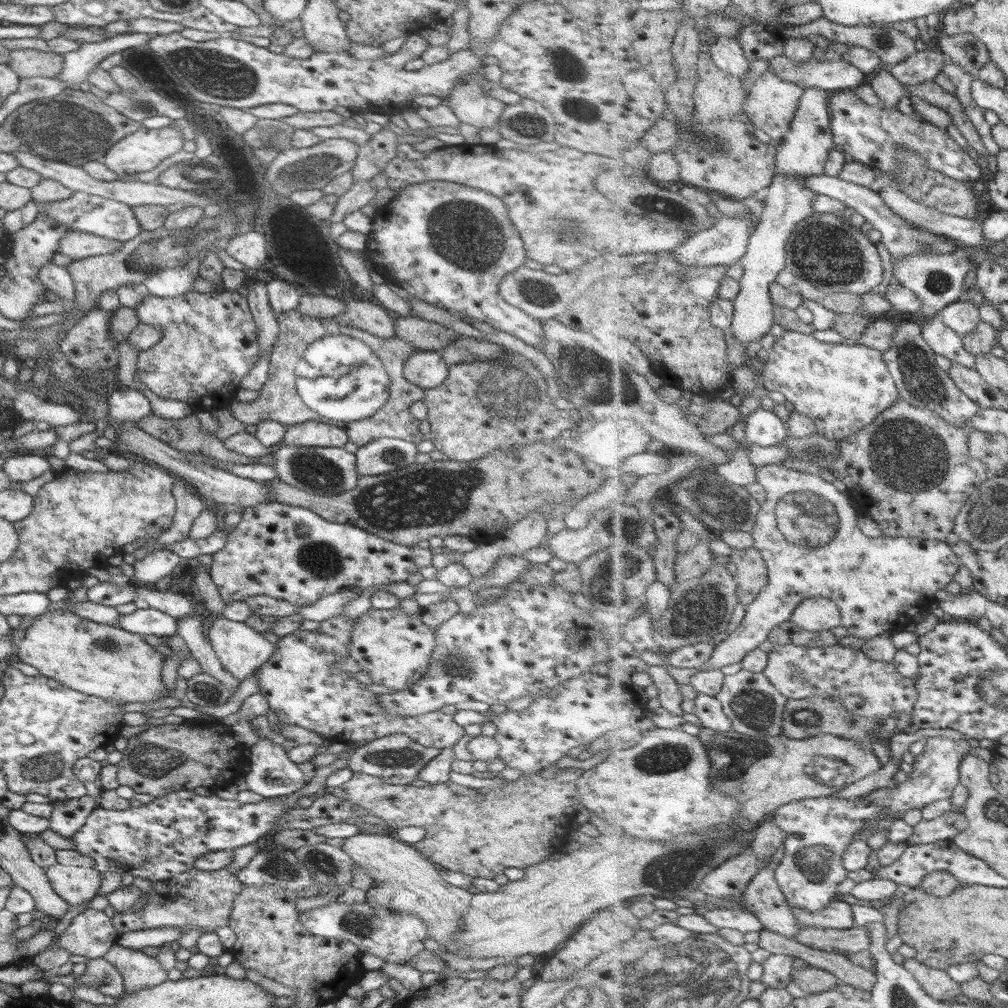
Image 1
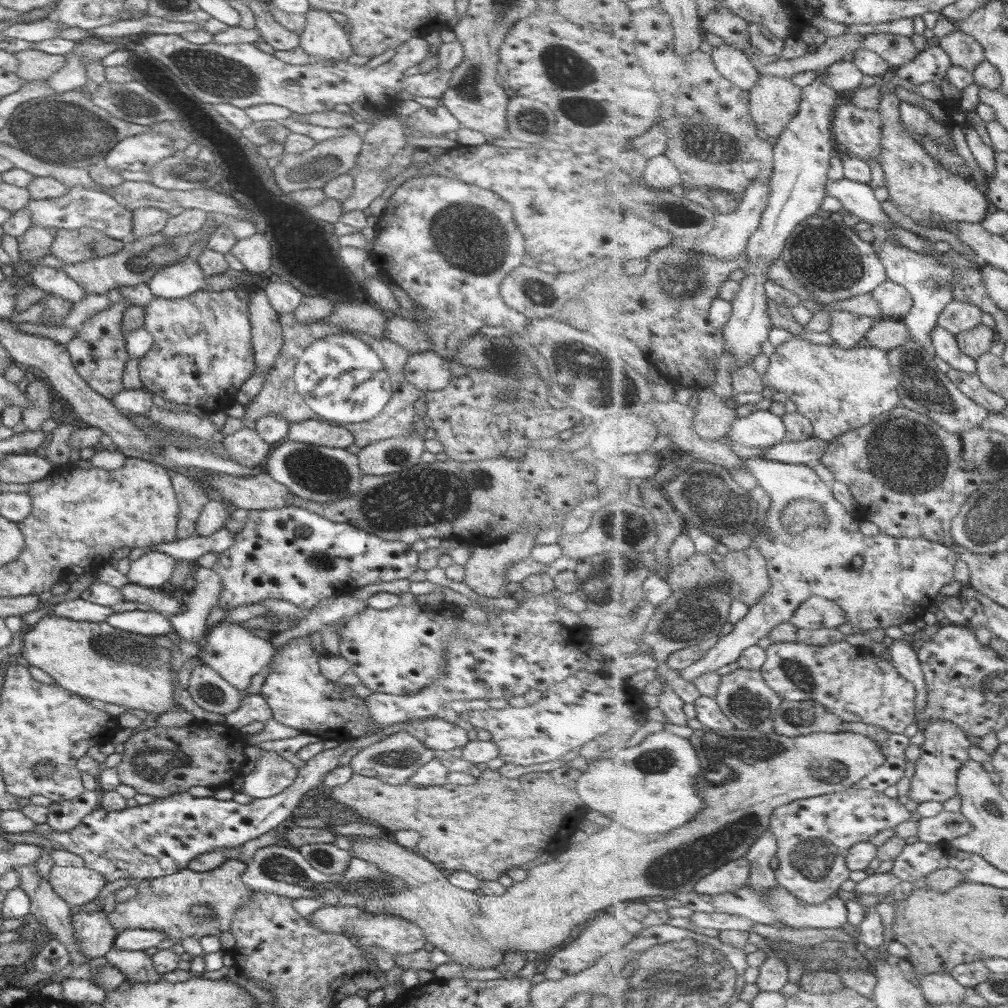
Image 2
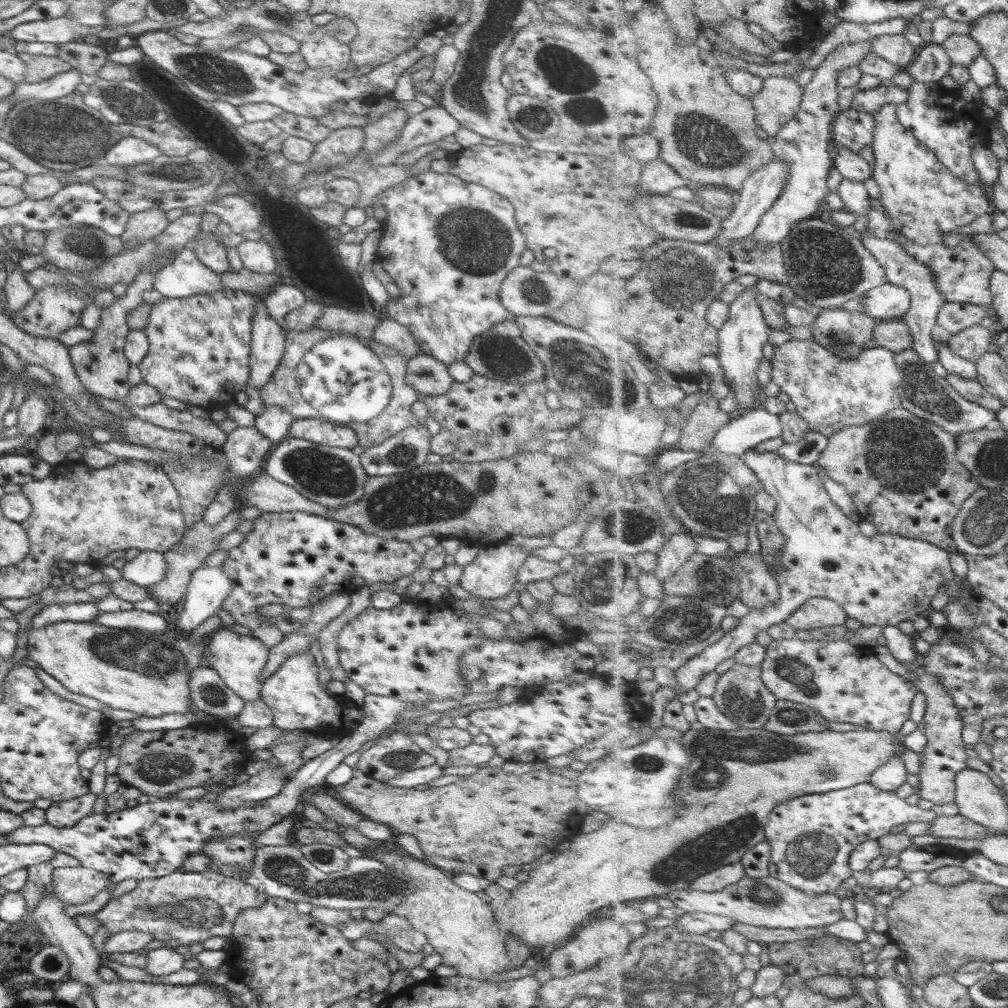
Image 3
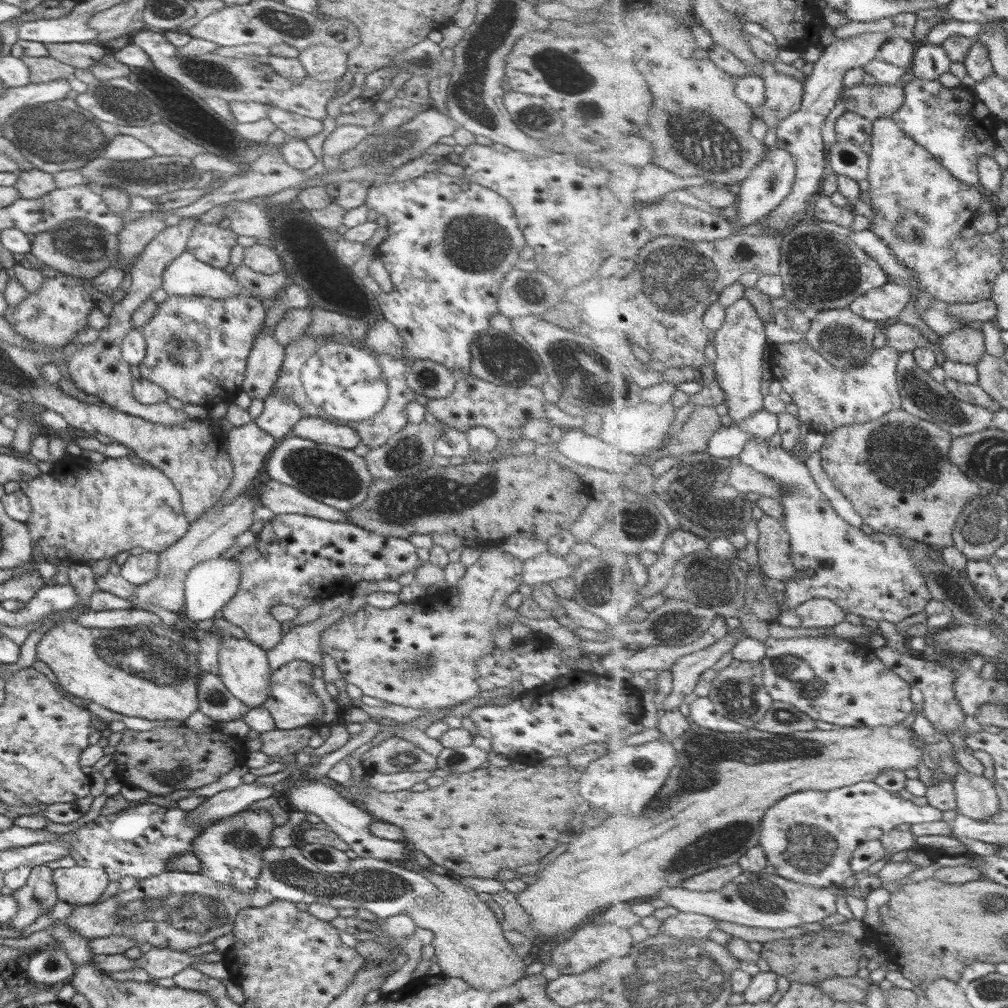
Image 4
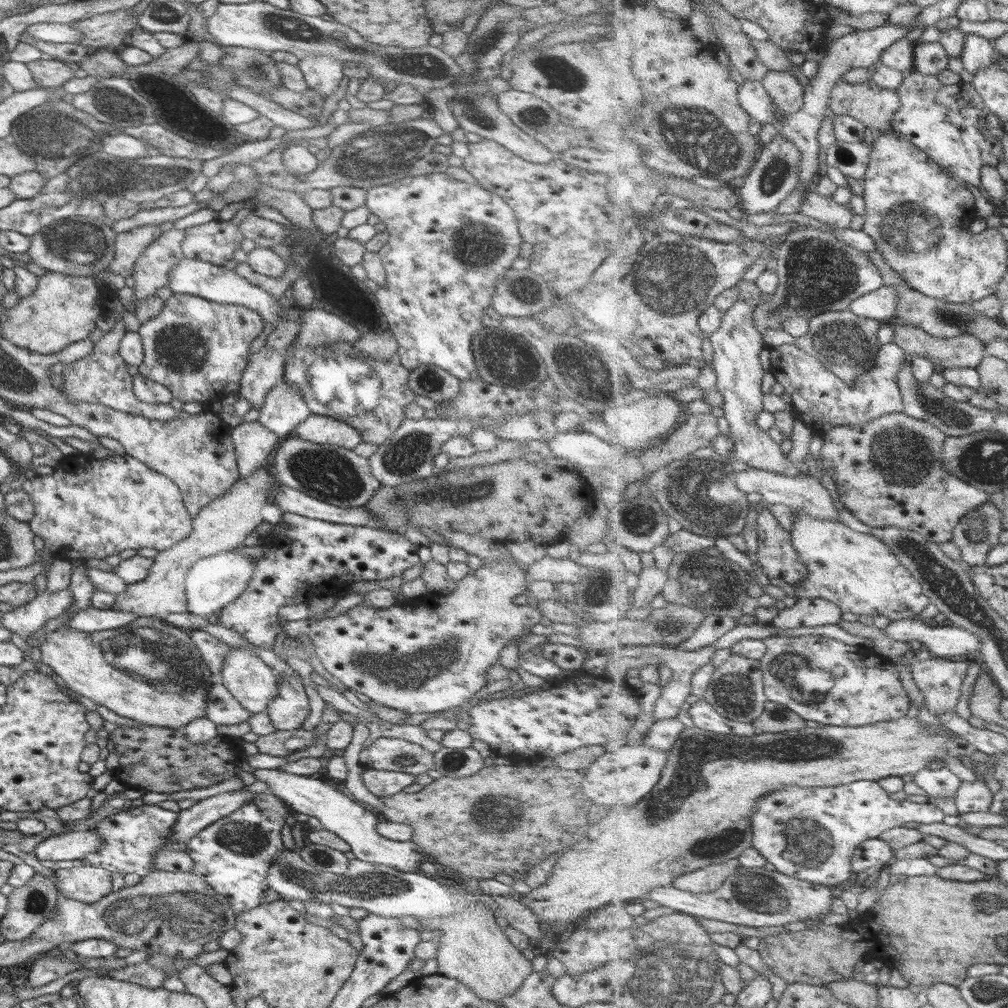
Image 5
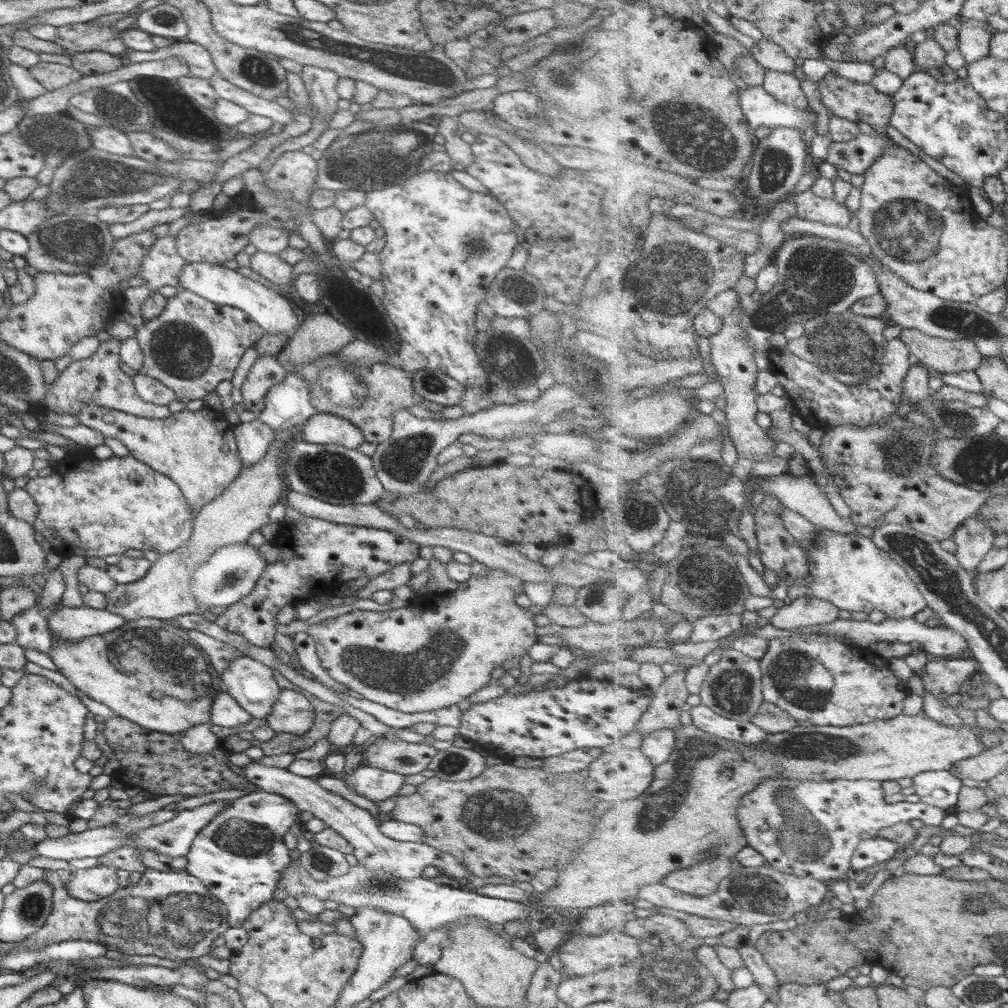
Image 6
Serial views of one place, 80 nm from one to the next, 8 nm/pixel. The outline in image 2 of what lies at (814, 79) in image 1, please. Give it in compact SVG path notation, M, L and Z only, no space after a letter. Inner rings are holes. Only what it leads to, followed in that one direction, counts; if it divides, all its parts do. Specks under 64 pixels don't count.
M853 59L842 60L828 66L824 80L829 86L833 86L837 93L861 88L869 82L867 75L854 63Z

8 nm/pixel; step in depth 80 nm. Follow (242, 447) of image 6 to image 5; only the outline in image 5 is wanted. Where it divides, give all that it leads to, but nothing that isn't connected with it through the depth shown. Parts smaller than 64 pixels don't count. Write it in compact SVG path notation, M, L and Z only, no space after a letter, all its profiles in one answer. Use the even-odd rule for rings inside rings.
M254 422L232 423L231 441L235 451L238 479L251 476L268 464L280 441L275 434Z

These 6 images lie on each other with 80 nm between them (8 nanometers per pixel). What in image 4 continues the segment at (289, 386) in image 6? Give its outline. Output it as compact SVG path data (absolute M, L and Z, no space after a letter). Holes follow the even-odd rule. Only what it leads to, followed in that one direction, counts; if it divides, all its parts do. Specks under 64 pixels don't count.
M275 395L267 396L263 400L263 411L260 416L252 422L273 439L284 439L291 431L291 428L303 418L299 407L293 402Z

